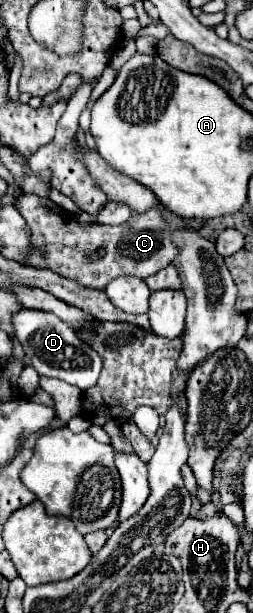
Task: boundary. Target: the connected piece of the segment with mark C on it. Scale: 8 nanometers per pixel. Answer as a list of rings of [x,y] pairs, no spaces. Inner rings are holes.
[[[22,193],[16,199],[16,209],[26,219],[32,237],[32,247],[24,257],[24,263],[38,269],[50,269],[64,279],[80,283],[82,287],[104,289],[112,279],[122,275],[146,279],[148,275],[160,271],[160,267],[172,263],[172,259],[176,257],[176,247],[172,247],[170,243],[170,231],[168,227],[164,227],[164,221],[160,219],[160,215],[156,215],[156,211],[132,215],[128,223],[112,227],[100,223],[82,225],[76,215],[60,209],[50,197],[42,199],[30,193]],[[100,247],[106,249],[104,257],[96,257],[96,251]],[[88,253],[94,257],[86,259],[84,255]]]

